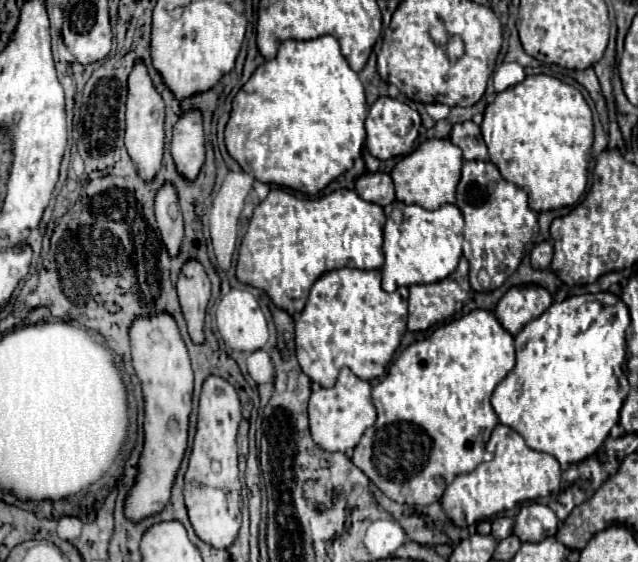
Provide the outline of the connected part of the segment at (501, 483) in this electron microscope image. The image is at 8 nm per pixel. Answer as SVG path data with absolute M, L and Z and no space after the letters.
M497 424L489 442L487 452L491 460L481 462L473 472L457 476L443 492L441 506L447 518L455 526L471 526L477 520L491 518L503 510L511 510L519 502L535 500L541 496L549 496L559 490L561 482L561 468L559 462L543 452L531 450L515 430L509 426Z

